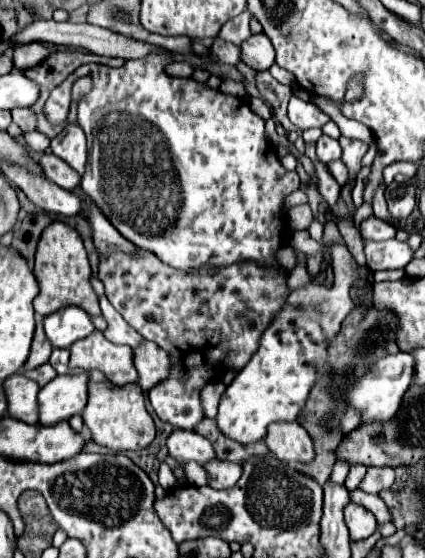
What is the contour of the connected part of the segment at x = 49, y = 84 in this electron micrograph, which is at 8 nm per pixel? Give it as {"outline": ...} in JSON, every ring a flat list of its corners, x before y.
{"outline":[[73,49,51,53,41,65,25,71,25,75,31,77,33,81,37,81,41,87,41,97,37,99,37,103,31,109,37,115,43,113,43,105,47,101,49,91,55,89,57,85,61,85,77,67,81,67,85,63,105,63,109,67,121,67,125,61,113,59,113,57,101,57,101,55,95,55,89,51,73,51]]}

